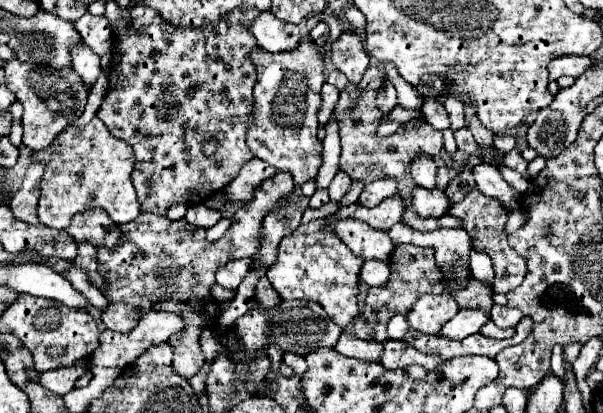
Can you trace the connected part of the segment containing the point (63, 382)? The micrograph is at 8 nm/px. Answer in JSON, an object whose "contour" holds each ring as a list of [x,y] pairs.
{"contour":[[[77,362],[75,366],[71,368],[59,368],[59,370],[49,370],[49,372],[43,372],[39,374],[39,384],[47,390],[47,392],[53,392],[55,396],[63,396],[67,394],[69,390],[73,390],[73,384],[79,376],[83,376],[83,372],[87,370],[87,362]]]}

